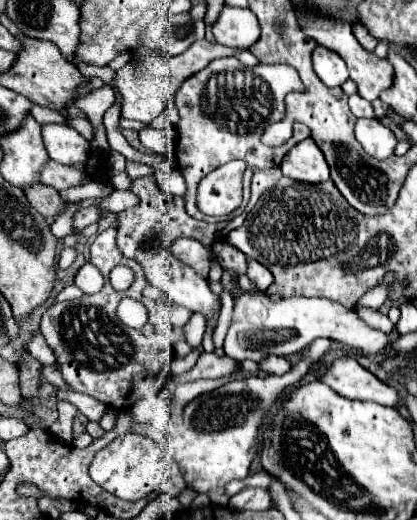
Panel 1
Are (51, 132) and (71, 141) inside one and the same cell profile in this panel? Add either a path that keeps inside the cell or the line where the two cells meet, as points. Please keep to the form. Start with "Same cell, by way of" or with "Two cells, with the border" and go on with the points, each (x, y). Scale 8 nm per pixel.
Same cell, by way of (62, 137)

